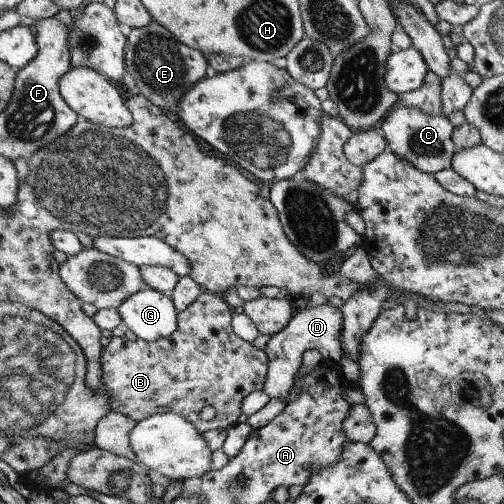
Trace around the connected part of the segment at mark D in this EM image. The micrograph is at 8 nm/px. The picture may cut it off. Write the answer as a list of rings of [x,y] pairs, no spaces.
[[[324,303],[315,307],[306,307],[294,317],[280,332],[274,333],[265,346],[265,353],[268,355],[267,375],[264,381],[263,390],[270,398],[285,399],[290,394],[290,389],[293,387],[296,373],[299,371],[304,351],[308,349],[318,349],[321,355],[326,360],[335,360],[338,362],[343,355],[341,350],[341,341],[338,336],[341,336],[343,327],[343,314],[340,307],[332,305],[332,303]]]

